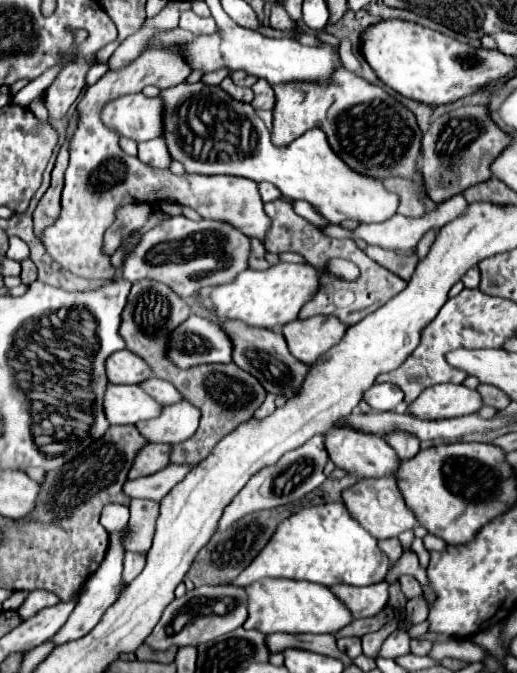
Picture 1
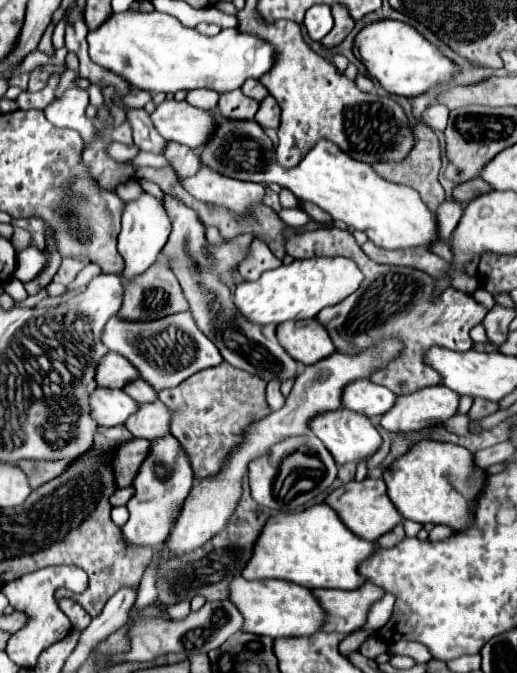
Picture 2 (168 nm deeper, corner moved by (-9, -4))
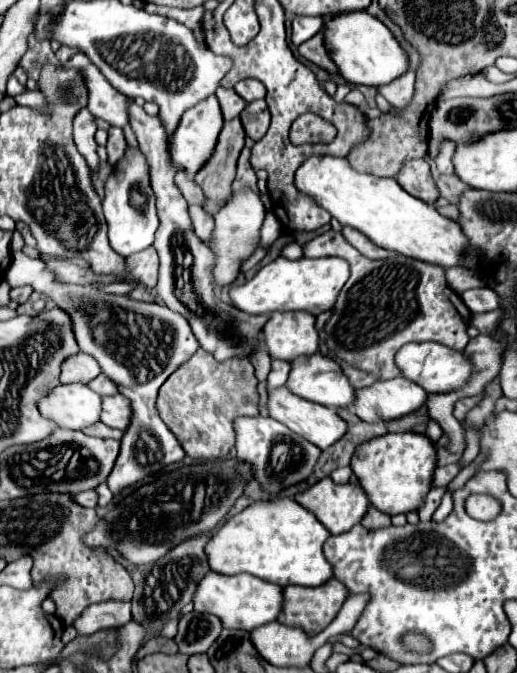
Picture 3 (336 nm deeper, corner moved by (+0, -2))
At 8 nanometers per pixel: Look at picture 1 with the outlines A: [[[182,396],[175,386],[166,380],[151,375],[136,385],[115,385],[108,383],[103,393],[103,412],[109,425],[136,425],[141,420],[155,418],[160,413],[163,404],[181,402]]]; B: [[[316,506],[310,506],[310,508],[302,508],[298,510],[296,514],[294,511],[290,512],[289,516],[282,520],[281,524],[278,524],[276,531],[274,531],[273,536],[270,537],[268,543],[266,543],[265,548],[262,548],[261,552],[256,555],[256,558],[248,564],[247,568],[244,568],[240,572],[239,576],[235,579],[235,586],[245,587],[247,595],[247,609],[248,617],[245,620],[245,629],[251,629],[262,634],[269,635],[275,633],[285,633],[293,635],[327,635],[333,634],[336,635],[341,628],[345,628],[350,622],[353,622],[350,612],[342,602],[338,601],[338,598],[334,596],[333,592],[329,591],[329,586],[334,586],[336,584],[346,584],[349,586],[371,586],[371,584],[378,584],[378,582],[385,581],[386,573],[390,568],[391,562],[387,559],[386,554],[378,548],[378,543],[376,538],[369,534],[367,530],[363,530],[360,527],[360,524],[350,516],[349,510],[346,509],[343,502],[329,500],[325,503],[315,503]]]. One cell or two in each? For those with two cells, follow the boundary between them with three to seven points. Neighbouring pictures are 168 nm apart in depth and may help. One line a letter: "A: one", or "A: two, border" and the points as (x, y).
A: two, border (137, 385), (150, 396), (162, 404)
B: two, border (244, 586), (260, 578), (290, 578), (319, 583), (322, 586), (328, 587)

